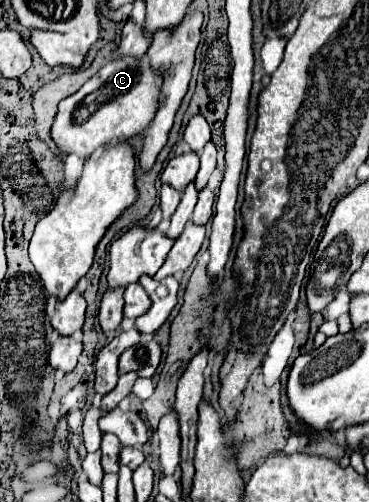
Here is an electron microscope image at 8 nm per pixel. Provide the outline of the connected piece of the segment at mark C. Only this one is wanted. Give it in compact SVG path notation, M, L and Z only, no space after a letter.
M128 19L122 29L122 41L118 45L120 59L112 59L110 63L106 63L104 69L100 69L100 73L88 79L78 93L60 101L60 109L52 125L52 139L56 141L56 145L60 145L64 153L94 157L102 151L106 143L120 137L134 137L150 125L158 109L160 85L164 75L164 71L154 69L146 57L150 41L152 37L144 29L144 25L136 25Z

